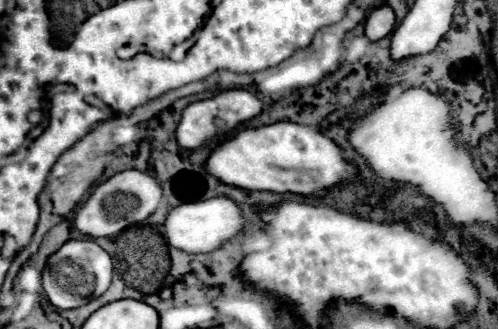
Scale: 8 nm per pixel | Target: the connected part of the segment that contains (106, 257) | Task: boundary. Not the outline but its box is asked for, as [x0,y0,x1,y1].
[42,240,114,310]

